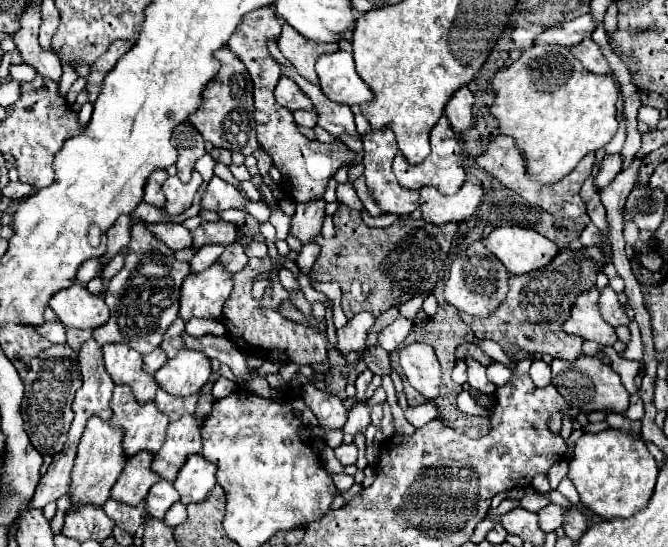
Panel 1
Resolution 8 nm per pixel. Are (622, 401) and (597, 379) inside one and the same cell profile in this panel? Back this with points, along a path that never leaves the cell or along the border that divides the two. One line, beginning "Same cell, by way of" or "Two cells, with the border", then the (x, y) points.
Same cell, by way of (604, 388)

